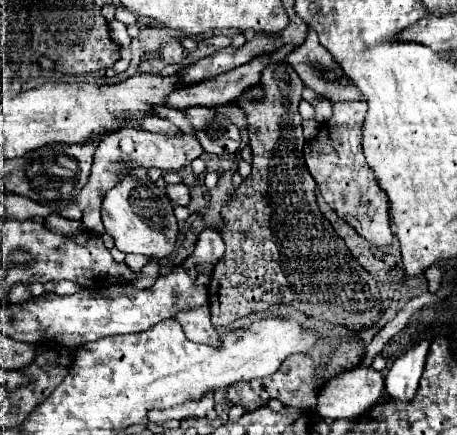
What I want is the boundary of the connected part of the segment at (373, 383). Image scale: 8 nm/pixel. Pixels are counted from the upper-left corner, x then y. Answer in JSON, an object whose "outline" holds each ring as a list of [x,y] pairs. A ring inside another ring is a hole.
{"outline":[[[356,366],[326,382],[318,396],[318,414],[322,418],[358,418],[370,406],[376,404],[384,390],[384,378],[380,372]]]}

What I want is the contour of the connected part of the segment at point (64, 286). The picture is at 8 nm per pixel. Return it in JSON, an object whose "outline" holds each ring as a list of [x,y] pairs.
{"outline":[[[58,280],[58,282],[54,282],[54,292],[56,294],[74,294],[78,290],[80,290],[80,286],[76,282],[70,282],[70,280]]]}

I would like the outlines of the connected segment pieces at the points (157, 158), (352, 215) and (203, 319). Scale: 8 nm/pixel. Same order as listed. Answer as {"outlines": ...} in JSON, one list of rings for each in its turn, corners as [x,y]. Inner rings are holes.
{"outlines":[[[[124,126],[122,130],[116,130],[114,134],[106,134],[94,154],[94,164],[92,164],[92,172],[90,178],[86,182],[86,186],[82,186],[82,190],[76,196],[76,204],[82,210],[82,222],[88,230],[100,230],[100,236],[104,234],[104,226],[100,222],[100,204],[102,198],[106,194],[106,190],[110,190],[116,182],[118,182],[118,174],[116,174],[116,166],[114,162],[132,162],[132,164],[140,164],[146,168],[160,168],[164,172],[168,170],[180,170],[184,166],[188,166],[194,158],[202,156],[204,150],[200,146],[200,142],[192,136],[192,134],[162,134],[162,132],[148,132],[148,130],[140,130],[140,128],[128,128]]],[[[364,101],[337,102],[332,105],[332,118],[320,126],[316,138],[308,140],[304,146],[304,160],[318,184],[322,198],[336,210],[340,218],[356,228],[374,246],[390,246],[394,242],[388,218],[388,198],[380,188],[374,170],[364,160],[362,154],[362,124],[367,114]]],[[[208,306],[188,310],[188,312],[180,312],[180,314],[176,314],[176,320],[180,322],[180,326],[182,326],[188,340],[218,346],[218,332],[210,322]]]]}

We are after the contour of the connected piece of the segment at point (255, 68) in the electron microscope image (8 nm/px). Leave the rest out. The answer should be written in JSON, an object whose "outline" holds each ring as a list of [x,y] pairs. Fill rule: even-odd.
{"outline":[[[254,58],[248,64],[242,64],[226,74],[220,74],[214,80],[202,80],[198,84],[182,86],[174,90],[166,104],[170,108],[188,108],[188,106],[216,106],[216,104],[226,104],[236,100],[244,88],[258,84],[260,72],[266,66],[266,58]]]}

